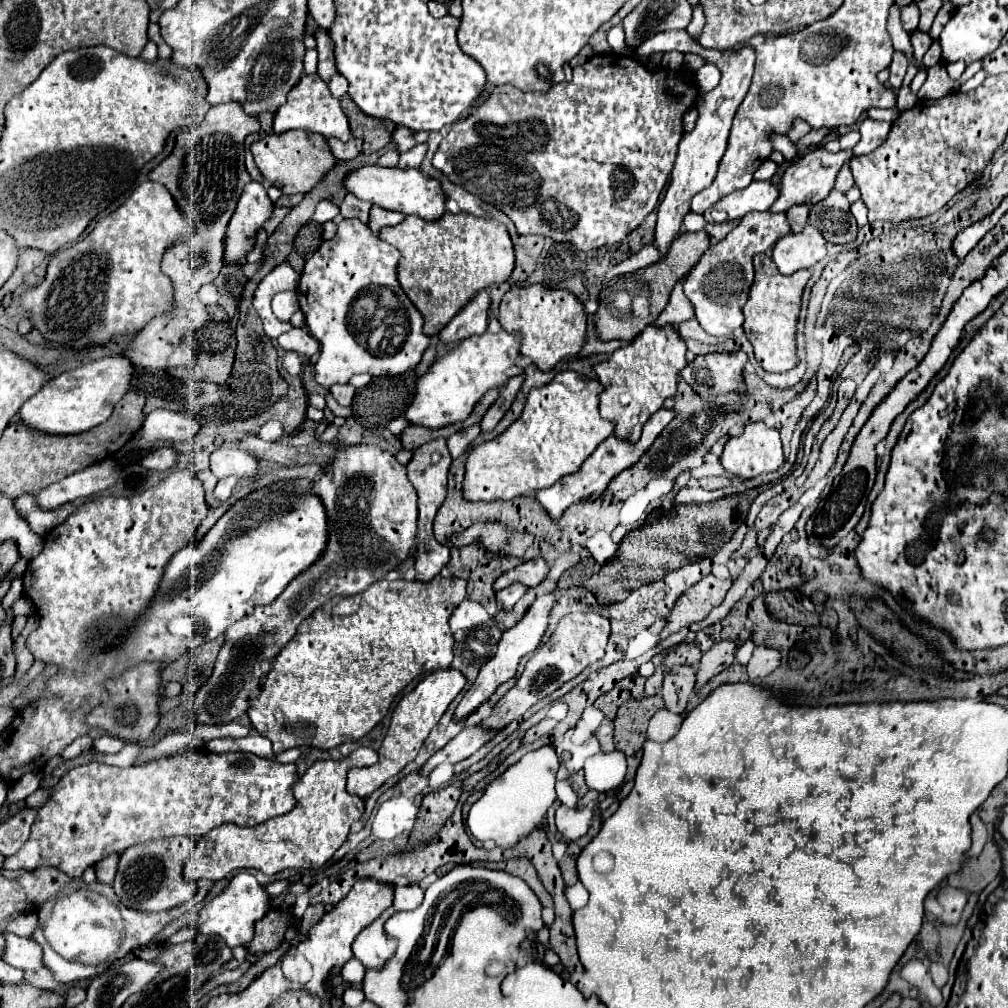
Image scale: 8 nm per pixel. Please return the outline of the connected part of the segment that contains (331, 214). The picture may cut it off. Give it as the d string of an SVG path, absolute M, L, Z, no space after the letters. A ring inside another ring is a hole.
M320 201L314 215L312 215L312 219L316 223L326 223L326 221L332 221L338 213L340 213L340 209L336 205L332 205L330 201Z

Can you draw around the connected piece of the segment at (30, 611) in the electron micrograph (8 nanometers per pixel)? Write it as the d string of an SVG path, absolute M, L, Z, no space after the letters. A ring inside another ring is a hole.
M20 597L14 601L12 605L12 613L14 615L34 615L34 607L32 607L32 601L28 597Z

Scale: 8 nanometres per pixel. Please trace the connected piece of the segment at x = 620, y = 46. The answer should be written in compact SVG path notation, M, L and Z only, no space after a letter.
M614 25L614 27L608 31L608 43L610 43L610 47L612 47L614 53L620 53L620 55L632 55L632 49L626 47L622 25Z

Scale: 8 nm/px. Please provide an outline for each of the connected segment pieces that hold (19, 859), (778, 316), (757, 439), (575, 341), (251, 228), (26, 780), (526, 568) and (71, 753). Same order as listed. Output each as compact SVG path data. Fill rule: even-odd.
M200 747L126 769L90 761L70 769L50 789L50 797L40 807L32 825L28 843L18 853L6 857L4 869L34 871L56 867L78 879L86 867L96 865L112 853L122 855L138 843L176 835L200 839L224 823L256 827L296 807L292 795L296 779L294 763L282 765L242 751L210 753L208 749L200 751Z
M760 253L754 257L756 279L744 305L744 331L754 347L754 357L762 365L762 369L770 373L784 373L798 365L796 355L796 323L802 307L802 293L810 279L810 271L798 271L794 275L782 275L774 261Z
M764 423L746 425L742 435L728 439L722 453L724 469L742 479L772 473L782 463L784 453L780 433L776 429L768 429Z
M542 285L514 287L502 303L498 321L504 331L522 333L520 353L528 355L540 371L550 371L562 357L576 355L586 343L586 311L582 301L564 289L548 289Z
M250 181L248 187L242 189L238 207L226 231L226 241L224 241L226 261L238 261L246 257L246 253L254 247L256 231L264 225L264 221L270 219L272 209L274 205L262 183Z
M28 773L22 777L20 783L16 783L16 787L10 787L8 789L8 795L6 795L6 803L18 803L18 801L24 801L30 793L34 793L38 787L40 787L40 781L42 781L42 773Z
M542 557L530 559L530 561L520 563L518 567L510 569L510 571L502 573L502 575L496 579L496 583L494 583L494 591L504 589L504 587L508 587L508 585L512 585L512 583L516 583L516 581L524 583L526 587L534 587L534 585L540 583L546 575L548 575L548 565L546 565L546 561L544 561Z
M82 735L82 737L78 737L78 739L74 739L64 751L62 751L62 757L68 757L68 759L72 759L72 757L78 757L80 753L84 753L88 747L92 747L92 739L88 737L88 735Z

